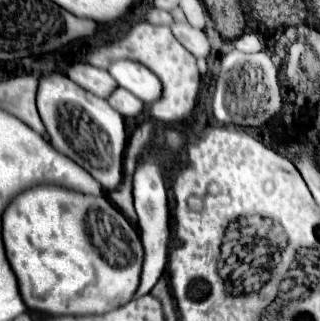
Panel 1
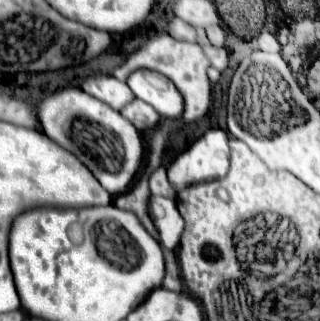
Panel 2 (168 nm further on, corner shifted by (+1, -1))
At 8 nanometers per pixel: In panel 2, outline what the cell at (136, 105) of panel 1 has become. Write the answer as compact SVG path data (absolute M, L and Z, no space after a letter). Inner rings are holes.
M134 99L130 101L122 111L120 111L128 121L132 121L132 125L138 129L138 131L144 131L144 129L150 129L154 127L158 121L160 121L160 115L144 101L140 99Z

